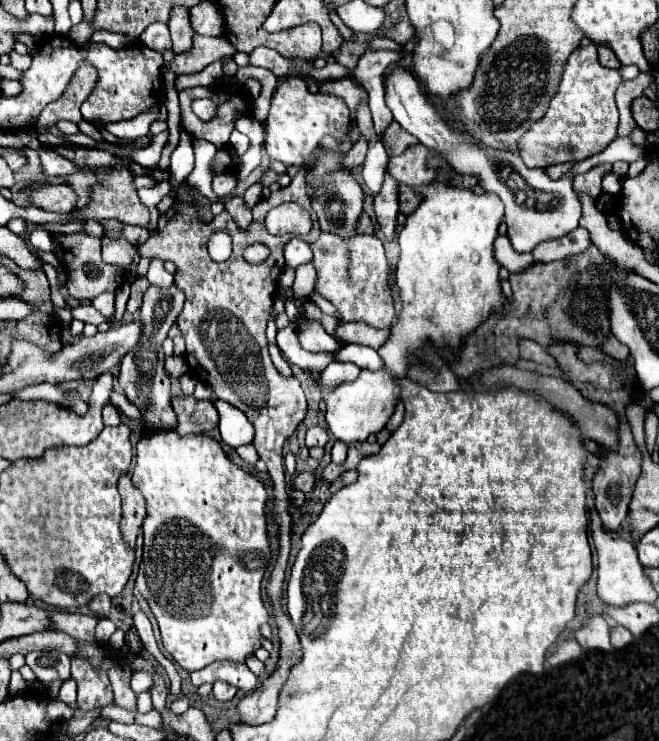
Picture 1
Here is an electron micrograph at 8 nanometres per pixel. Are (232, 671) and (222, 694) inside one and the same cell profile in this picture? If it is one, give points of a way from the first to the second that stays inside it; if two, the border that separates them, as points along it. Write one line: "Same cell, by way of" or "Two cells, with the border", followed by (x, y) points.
Two cells, with the border (213, 685), (214, 682), (221, 680), (227, 682), (228, 684), (231, 684), (232, 686), (235, 686), (237, 690)

